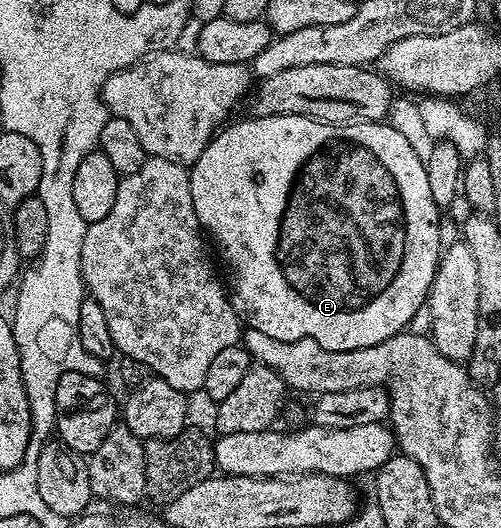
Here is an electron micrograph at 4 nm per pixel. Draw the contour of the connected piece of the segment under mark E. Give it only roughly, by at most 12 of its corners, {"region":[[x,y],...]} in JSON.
{"region":[[249,116],[189,170],[248,329],[402,333],[443,251],[385,122]]}

